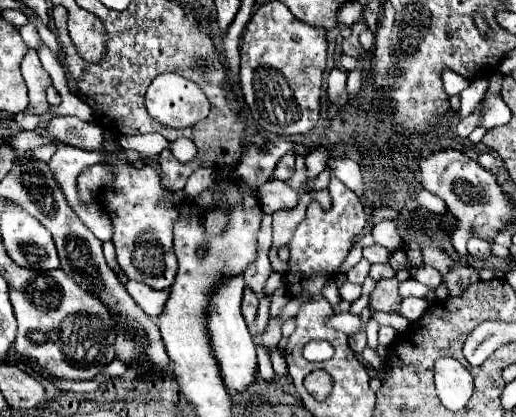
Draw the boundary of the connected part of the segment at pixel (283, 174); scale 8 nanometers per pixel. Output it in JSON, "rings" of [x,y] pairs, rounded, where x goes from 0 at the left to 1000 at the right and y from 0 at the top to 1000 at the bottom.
{"rings":[[[552,369],[548,384],[537,393],[529,422],[533,422],[537,432],[560,432],[568,408],[572,408],[572,369]]]}

